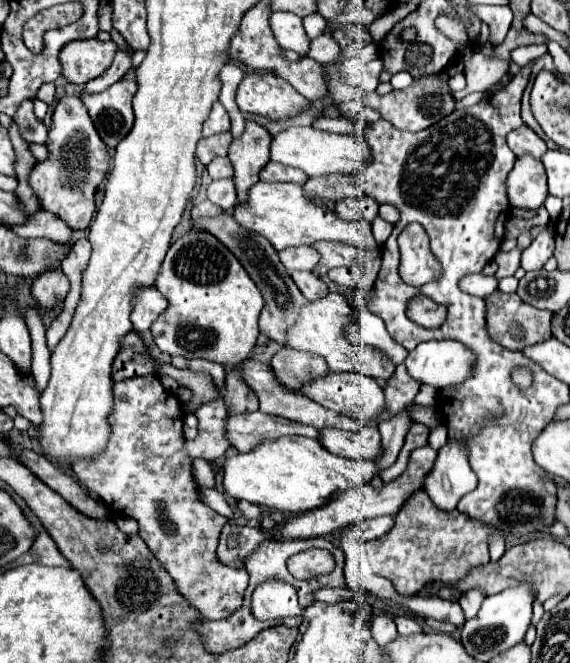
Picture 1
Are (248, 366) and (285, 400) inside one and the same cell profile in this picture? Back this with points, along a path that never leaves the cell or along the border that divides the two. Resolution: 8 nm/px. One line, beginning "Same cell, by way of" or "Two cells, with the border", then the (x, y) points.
Same cell, by way of (264, 382)

